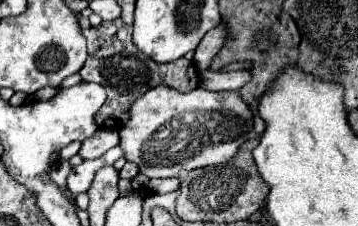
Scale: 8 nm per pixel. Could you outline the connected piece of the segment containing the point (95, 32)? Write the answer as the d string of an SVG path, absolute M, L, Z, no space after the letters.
M117 18L115 22L101 22L95 28L83 30L83 36L87 40L87 62L81 68L81 78L85 82L99 82L107 90L107 102L101 108L99 124L103 128L119 128L129 120L129 108L131 102L135 102L145 90L165 84L177 92L189 92L199 86L199 72L195 64L187 58L179 58L169 64L157 64L155 60L147 58L147 54L139 52L135 44L131 42L133 26L121 22Z

